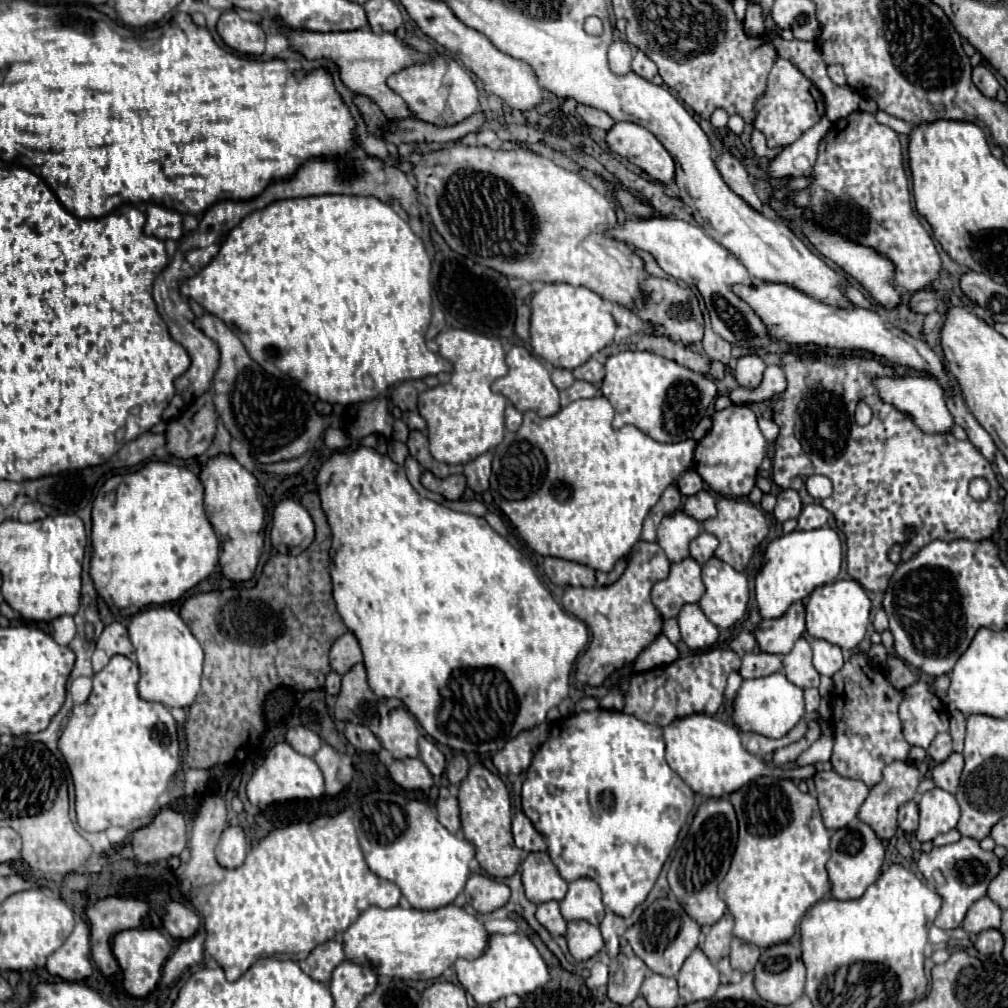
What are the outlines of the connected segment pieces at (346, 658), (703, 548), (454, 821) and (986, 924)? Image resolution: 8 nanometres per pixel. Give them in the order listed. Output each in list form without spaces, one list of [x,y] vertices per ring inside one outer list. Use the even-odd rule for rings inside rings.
[[[346,632],[340,638],[336,638],[336,642],[332,644],[332,650],[330,650],[332,670],[342,676],[358,662],[362,662],[362,650],[360,650],[356,636],[352,632]]]
[[[700,532],[700,534],[690,542],[690,556],[692,556],[698,564],[704,564],[704,562],[708,562],[708,558],[714,556],[716,546],[718,546],[716,536],[712,536],[712,534],[708,534],[708,532]]]
[[[440,788],[440,796],[438,796],[438,804],[436,806],[438,806],[440,824],[448,832],[458,834],[460,832],[460,810],[458,810],[456,796],[452,796],[448,788]]]
[[[986,896],[970,906],[970,910],[962,922],[962,928],[972,934],[978,934],[978,932],[990,930],[990,928],[1000,928],[1000,916],[1002,916],[1000,906]]]

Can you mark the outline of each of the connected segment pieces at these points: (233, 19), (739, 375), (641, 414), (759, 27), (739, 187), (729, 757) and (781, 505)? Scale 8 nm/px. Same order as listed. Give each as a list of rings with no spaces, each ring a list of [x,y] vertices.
[[[228,10],[220,16],[218,34],[230,48],[234,48],[242,54],[260,56],[264,52],[266,34],[264,34],[262,26],[258,22],[242,20],[236,10]]]
[[[742,356],[738,358],[736,370],[734,370],[734,378],[738,380],[738,384],[744,386],[760,386],[762,382],[762,374],[766,370],[766,364],[758,358],[758,356]]]
[[[630,350],[606,360],[606,378],[600,390],[614,406],[614,428],[632,424],[658,442],[692,438],[694,428],[708,414],[708,406],[716,398],[716,384],[710,376],[698,374],[652,352]]]
[[[748,6],[744,18],[744,32],[750,38],[760,38],[764,34],[764,20],[760,14],[760,6]]]
[[[722,152],[716,156],[716,166],[724,178],[724,182],[742,198],[746,200],[754,210],[762,210],[762,202],[754,192],[754,186],[748,178],[748,172],[738,162],[738,158],[732,152]]]
[[[690,714],[684,718],[678,718],[662,728],[662,736],[666,742],[666,762],[668,766],[684,780],[688,786],[710,798],[710,796],[722,796],[730,794],[738,788],[742,788],[752,778],[764,776],[764,774],[776,774],[776,770],[770,770],[764,762],[754,758],[742,748],[740,734],[732,724],[726,724],[722,720],[716,720],[706,714]]]
[[[782,490],[778,494],[778,504],[774,510],[776,520],[784,522],[788,518],[798,518],[800,510],[802,510],[802,502],[800,502],[800,496],[796,490]]]

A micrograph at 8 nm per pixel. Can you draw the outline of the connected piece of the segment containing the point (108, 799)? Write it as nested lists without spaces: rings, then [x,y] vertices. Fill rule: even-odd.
[[[112,656],[110,662],[94,674],[94,688],[88,700],[72,708],[68,726],[58,740],[58,748],[70,768],[76,790],[76,820],[86,832],[100,832],[110,826],[128,826],[136,818],[152,816],[158,808],[158,796],[166,790],[172,774],[180,766],[176,720],[162,704],[146,702],[138,696],[138,678],[138,666],[132,660],[126,656]],[[154,728],[160,728],[164,742],[156,740]]]

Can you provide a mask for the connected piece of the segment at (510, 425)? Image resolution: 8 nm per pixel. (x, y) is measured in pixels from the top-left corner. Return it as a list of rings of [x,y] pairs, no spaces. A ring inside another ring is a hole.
[[[512,404],[506,406],[506,414],[504,414],[504,420],[506,420],[506,430],[510,432],[516,432],[522,424],[522,412],[518,412]]]

